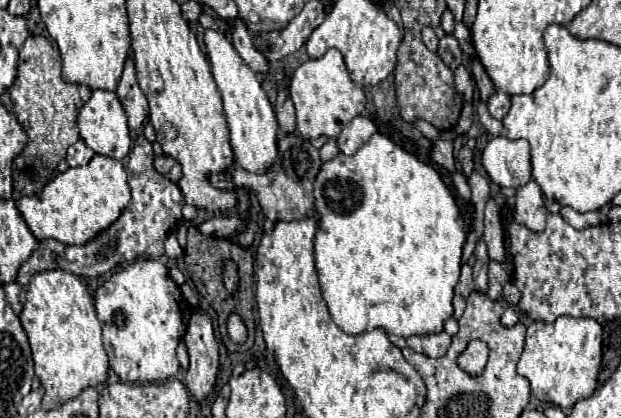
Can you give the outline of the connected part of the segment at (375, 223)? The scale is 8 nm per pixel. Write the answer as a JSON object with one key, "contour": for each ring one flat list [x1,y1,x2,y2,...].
{"contour":[[374,133,370,141,364,147,360,147,354,155,338,153,334,159,322,163,314,181,314,207,318,213,318,231,314,239,314,249,316,249,316,269,320,277,320,289,334,323,344,333,358,335,370,329,384,329,386,333,410,337,410,335,422,335,422,333,440,333,444,329,444,321,452,315,452,297,460,277,460,257,462,257,462,247,466,241,466,231,464,231,464,221,460,217,453,193,450,193,450,189,444,185,438,171,432,165,416,159,414,155,410,155,401,146,392,143,382,133]]}

